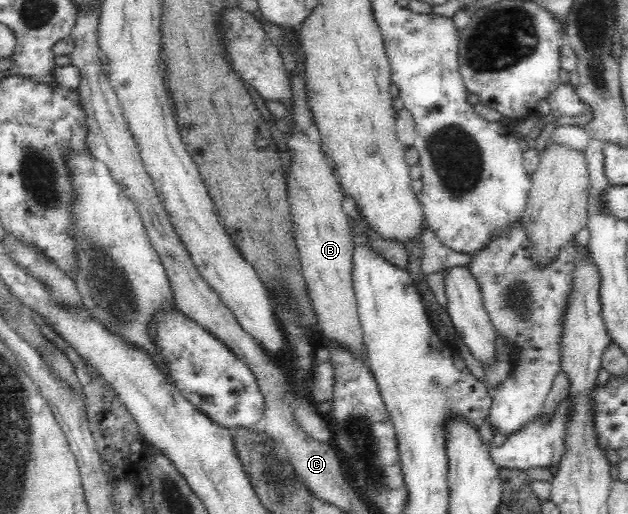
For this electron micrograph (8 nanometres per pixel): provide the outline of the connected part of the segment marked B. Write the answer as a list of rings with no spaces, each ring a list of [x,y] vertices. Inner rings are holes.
[[[296,130],[293,135],[286,135],[286,143],[292,153],[286,184],[295,245],[318,326],[328,341],[368,362],[352,277],[355,250],[352,228],[349,217],[342,210],[344,194],[328,156],[320,150],[320,141]]]

